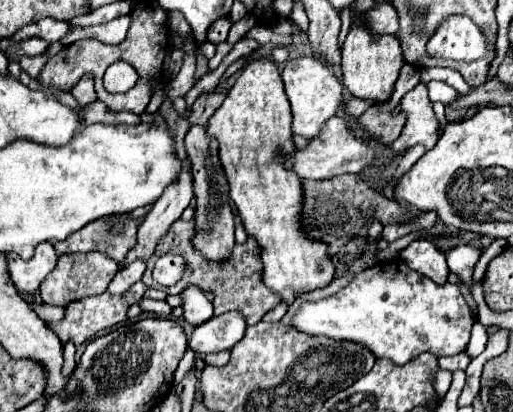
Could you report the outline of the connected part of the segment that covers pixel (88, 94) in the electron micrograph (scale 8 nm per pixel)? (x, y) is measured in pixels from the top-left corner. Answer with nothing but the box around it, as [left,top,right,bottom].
[71,74,97,106]

